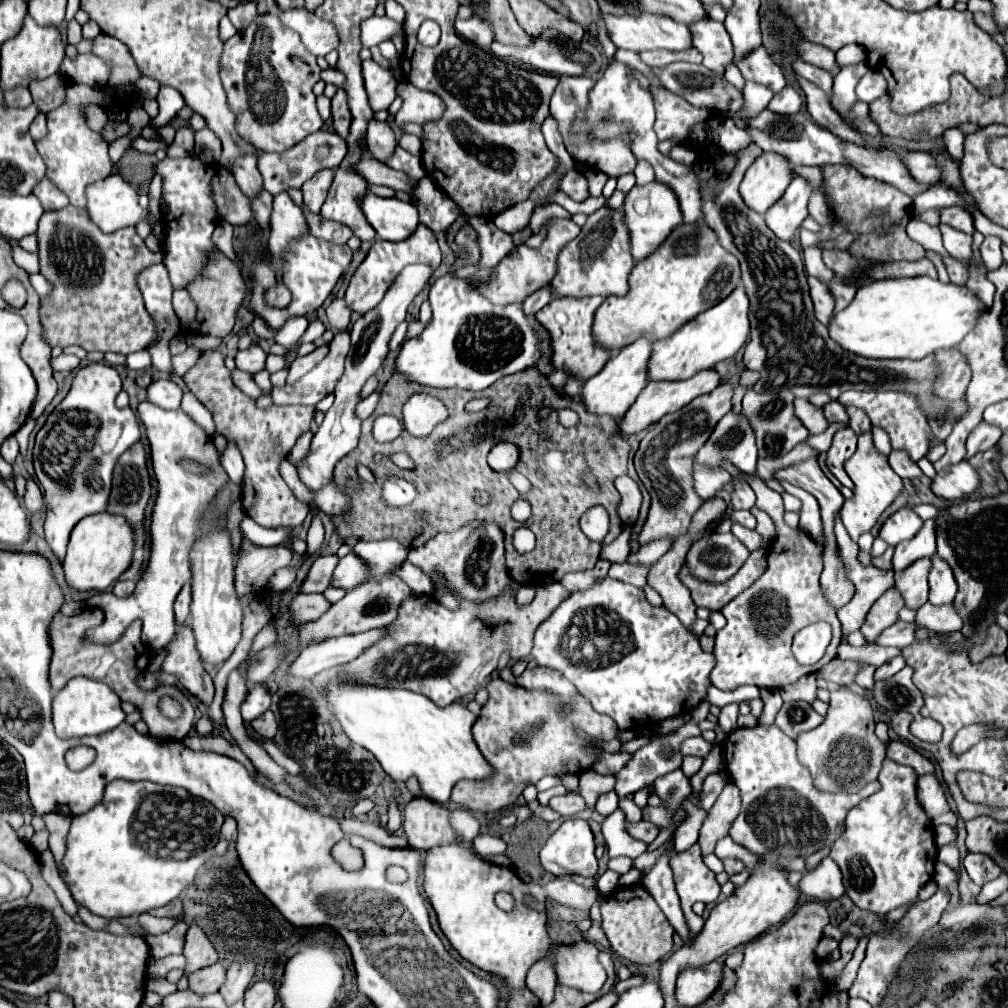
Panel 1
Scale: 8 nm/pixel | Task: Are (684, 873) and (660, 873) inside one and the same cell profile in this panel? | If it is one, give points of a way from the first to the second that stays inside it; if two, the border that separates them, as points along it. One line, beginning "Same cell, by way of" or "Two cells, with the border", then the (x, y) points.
Two cells, with the border (670, 854), (669, 864), (673, 871), (681, 908), (686, 916), (691, 934), (694, 937)

